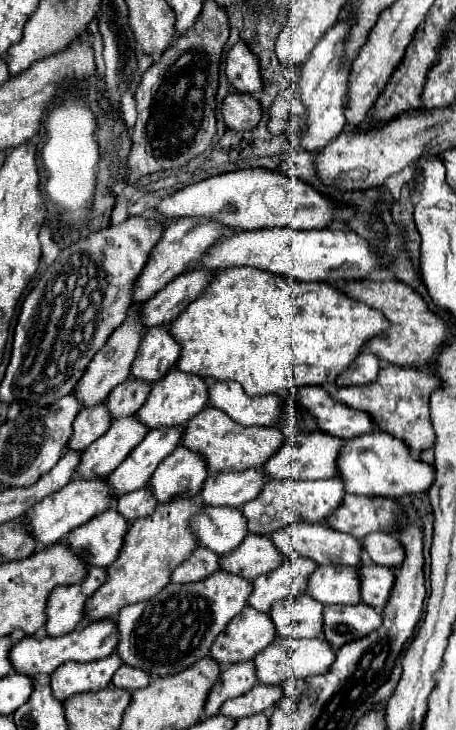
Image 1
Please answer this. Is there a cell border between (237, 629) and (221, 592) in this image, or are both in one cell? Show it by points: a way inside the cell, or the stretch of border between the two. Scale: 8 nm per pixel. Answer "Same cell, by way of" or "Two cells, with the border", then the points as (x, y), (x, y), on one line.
Two cells, with the border (211, 655), (211, 647), (214, 640), (220, 635), (220, 632), (224, 631), (224, 628), (227, 628), (230, 620), (240, 614), (248, 605)

